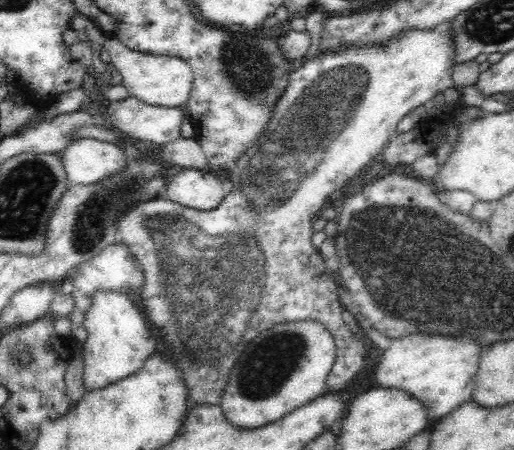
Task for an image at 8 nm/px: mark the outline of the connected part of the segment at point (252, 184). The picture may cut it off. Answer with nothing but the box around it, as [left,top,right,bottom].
[116,22,456,405]

